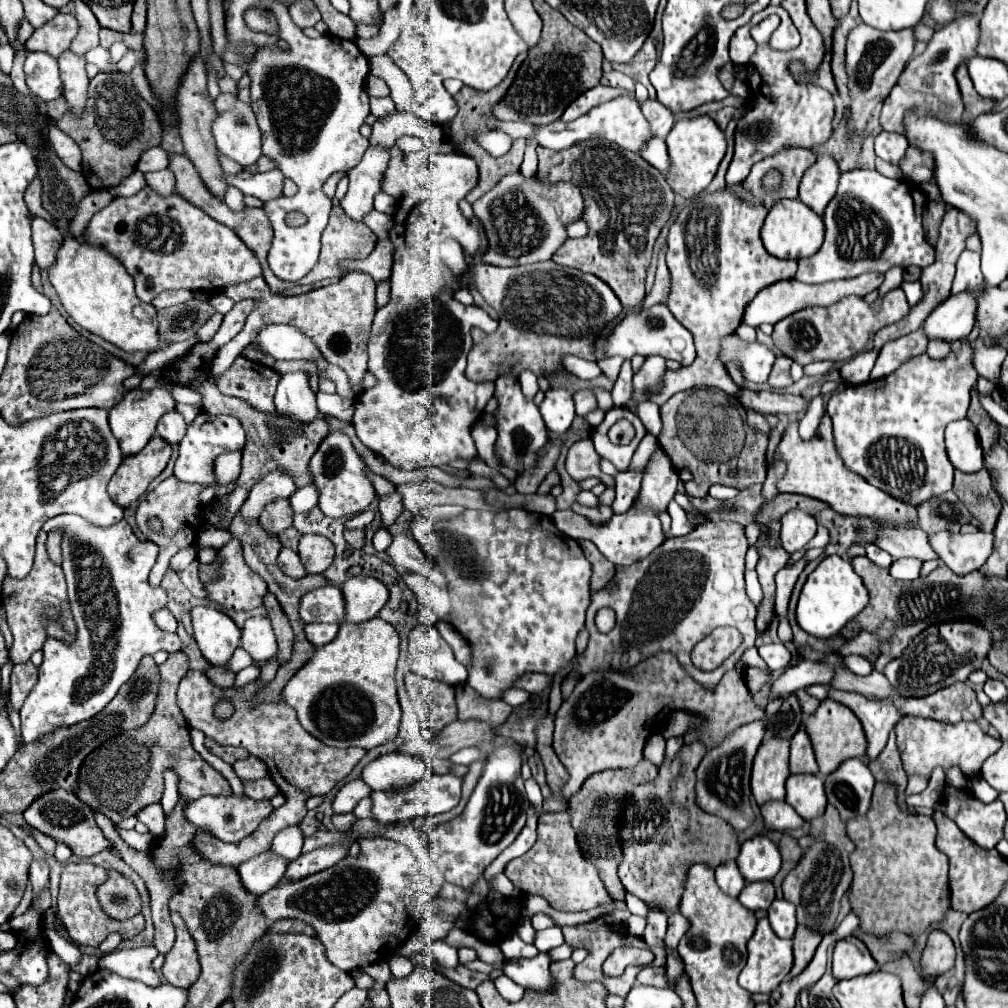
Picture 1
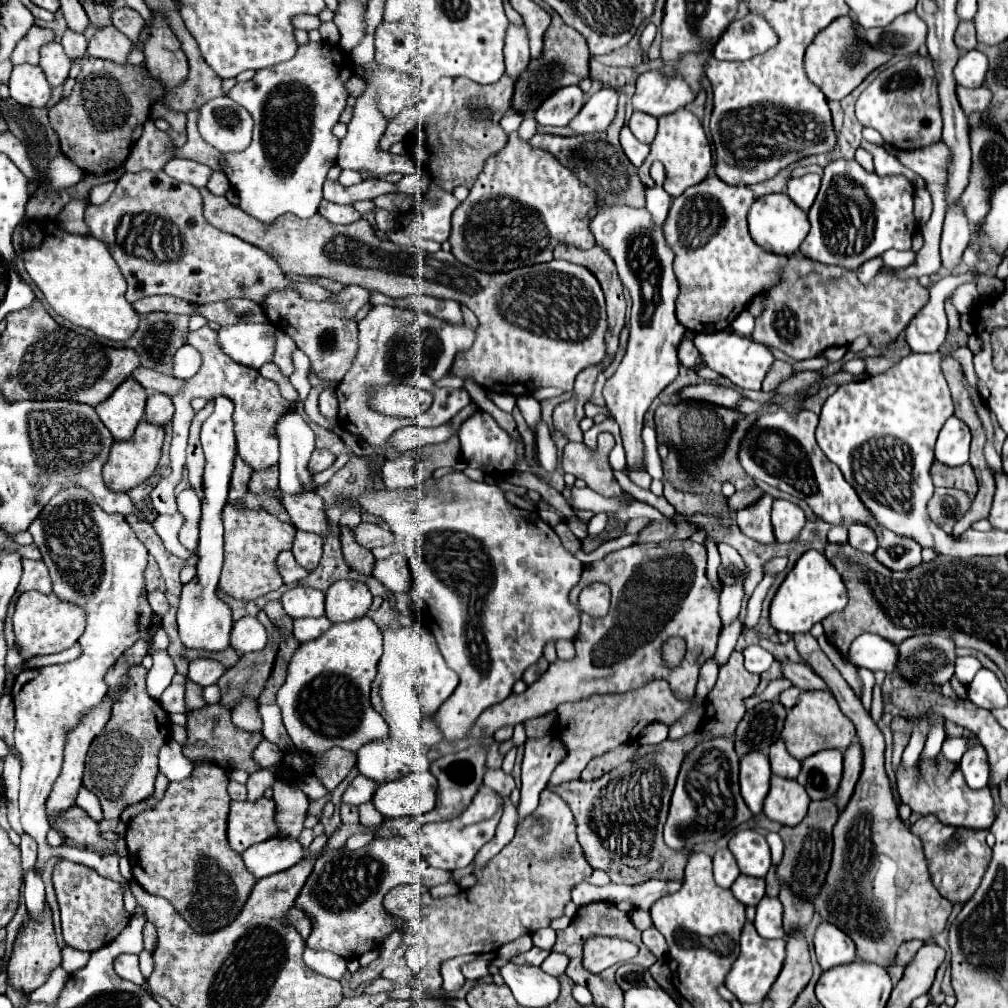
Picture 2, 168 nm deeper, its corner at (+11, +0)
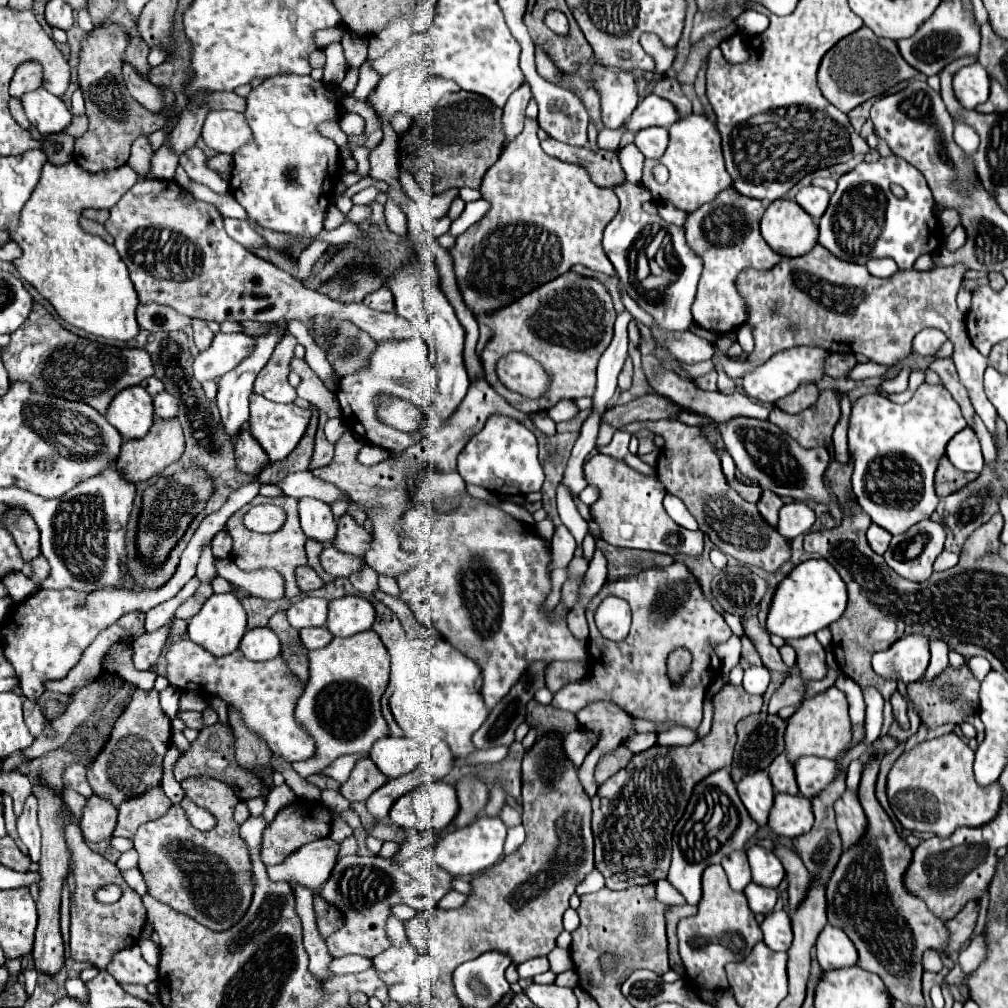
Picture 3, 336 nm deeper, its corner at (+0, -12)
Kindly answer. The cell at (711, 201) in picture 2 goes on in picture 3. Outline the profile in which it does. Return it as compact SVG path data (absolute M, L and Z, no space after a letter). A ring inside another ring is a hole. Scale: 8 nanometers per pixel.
M732 188L722 190L712 202L688 214L684 230L688 246L702 258L704 270L698 284L698 294L692 304L694 324L714 334L728 334L742 326L748 316L746 300L738 292L738 276L746 268L770 270L780 264L782 256L776 254L760 236L758 224L764 214L764 206L756 198L738 194Z

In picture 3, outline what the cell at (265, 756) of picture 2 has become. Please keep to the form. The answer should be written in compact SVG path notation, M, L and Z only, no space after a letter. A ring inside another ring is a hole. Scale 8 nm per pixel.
M374 630L350 638L334 638L328 646L312 650L308 660L310 680L296 704L296 722L312 736L316 752L310 760L292 763L302 778L320 772L338 756L370 752L376 740L390 734L380 714L380 696L388 684L390 654Z

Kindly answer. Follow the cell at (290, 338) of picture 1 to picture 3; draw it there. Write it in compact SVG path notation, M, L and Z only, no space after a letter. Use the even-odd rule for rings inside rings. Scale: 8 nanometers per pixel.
M242 332L238 334L216 334L212 346L200 352L194 360L194 378L204 384L208 380L220 378L234 370L254 348L254 338Z

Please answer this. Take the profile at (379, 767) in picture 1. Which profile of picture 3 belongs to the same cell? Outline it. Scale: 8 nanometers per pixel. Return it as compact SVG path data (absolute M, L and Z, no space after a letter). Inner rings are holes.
M386 736L372 746L370 760L388 780L394 780L416 770L416 766L424 760L424 756L416 740Z

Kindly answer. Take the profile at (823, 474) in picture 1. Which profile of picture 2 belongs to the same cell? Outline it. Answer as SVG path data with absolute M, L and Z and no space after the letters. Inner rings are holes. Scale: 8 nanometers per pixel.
M783 410L759 414L753 426L747 430L745 438L741 440L739 464L753 480L767 482L773 488L779 488L795 498L805 500L811 510L825 522L843 524L847 528L853 522L863 522L879 534L875 520L871 520L867 508L859 504L859 496L855 496L851 484L847 484L839 468L823 456L815 440L817 422L819 416L809 410L801 410L797 418L787 416L787 412Z

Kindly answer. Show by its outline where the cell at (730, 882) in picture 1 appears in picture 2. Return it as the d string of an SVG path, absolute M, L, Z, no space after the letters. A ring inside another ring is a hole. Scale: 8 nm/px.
M729 848L717 850L713 856L713 874L715 874L715 882L723 888L729 888L735 878L739 876L739 866L735 862L735 856L731 854Z

